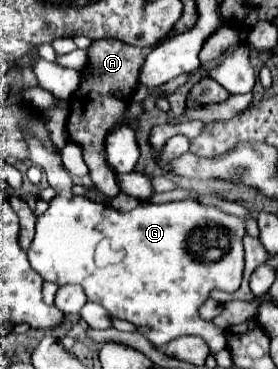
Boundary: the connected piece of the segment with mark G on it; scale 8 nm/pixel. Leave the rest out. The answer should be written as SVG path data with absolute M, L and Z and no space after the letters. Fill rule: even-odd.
M27 129L25 133L29 141L29 159L47 171L47 181L57 191L57 195L49 203L49 209L41 217L37 217L37 231L27 251L31 267L45 281L51 281L59 287L71 285L71 283L81 285L85 289L87 301L103 305L113 317L131 321L137 327L149 327L151 330L147 334L147 339L157 348L165 347L171 339L181 337L181 335L199 335L209 343L213 353L221 351L225 347L225 331L213 325L211 321L203 321L197 315L197 307L209 297L213 289L233 293L241 287L243 267L245 267L245 253L243 253L241 237L245 235L245 221L217 207L205 207L191 199L161 203L161 205L147 205L147 207L139 205L133 211L123 213L109 205L95 203L87 197L79 197L71 191L73 181L69 173L65 173L63 165L59 163L59 155L53 155L47 149L41 149L41 143L29 137ZM203 223L227 229L231 235L231 247L219 261L197 261L197 257L187 249L189 235L193 235L195 229L201 229Z

